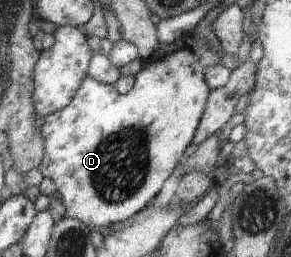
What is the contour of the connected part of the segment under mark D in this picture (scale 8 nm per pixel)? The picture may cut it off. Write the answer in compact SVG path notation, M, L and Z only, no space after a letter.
M194 28L171 45L159 45L157 55L135 75L134 88L128 94L117 94L114 84L98 83L87 76L65 109L43 118L40 127L44 137L44 157L38 170L54 183L66 208L65 218L80 221L90 229L108 232L149 205L180 160L185 158L184 151L194 140L211 93L204 79L206 69L222 65L224 55L222 43L218 50L211 49L206 37L196 33Z

